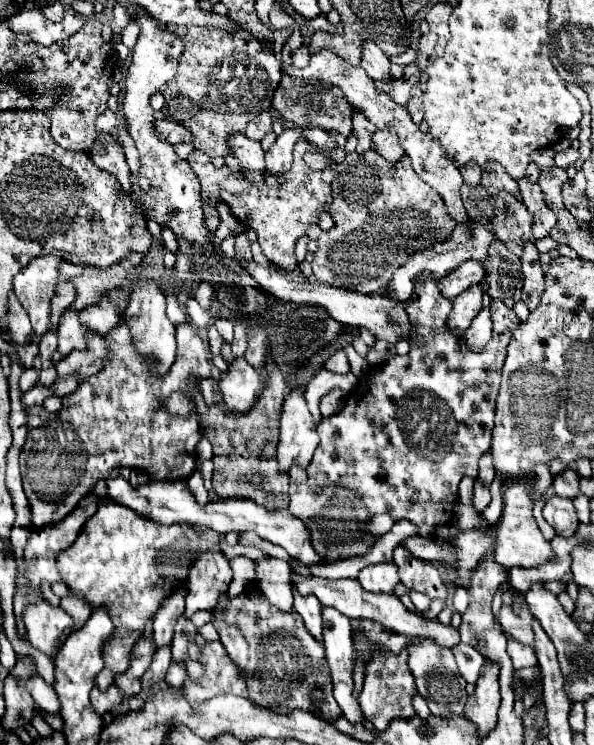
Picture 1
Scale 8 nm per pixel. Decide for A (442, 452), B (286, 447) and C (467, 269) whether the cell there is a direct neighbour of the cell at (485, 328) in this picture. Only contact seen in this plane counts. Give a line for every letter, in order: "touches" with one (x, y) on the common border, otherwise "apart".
A: touches (487, 343)
B: apart
C: apart

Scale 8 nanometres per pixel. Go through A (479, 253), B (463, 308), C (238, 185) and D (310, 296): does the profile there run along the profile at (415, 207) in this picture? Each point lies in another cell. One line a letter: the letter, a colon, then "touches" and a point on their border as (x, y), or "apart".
A: touches (419, 251)
B: apart
C: touches (333, 181)
D: touches (345, 288)

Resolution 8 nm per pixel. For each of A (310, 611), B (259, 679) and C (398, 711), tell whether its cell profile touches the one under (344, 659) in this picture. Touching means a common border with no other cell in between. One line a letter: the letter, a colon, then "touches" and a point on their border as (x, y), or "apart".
A: touches (322, 625)
B: touches (331, 681)
C: touches (361, 709)

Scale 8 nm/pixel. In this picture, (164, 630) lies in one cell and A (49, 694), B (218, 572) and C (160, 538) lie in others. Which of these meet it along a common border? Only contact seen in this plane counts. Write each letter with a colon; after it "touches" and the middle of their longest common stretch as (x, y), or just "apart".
A: apart
B: touches (183, 599)
C: touches (163, 603)

